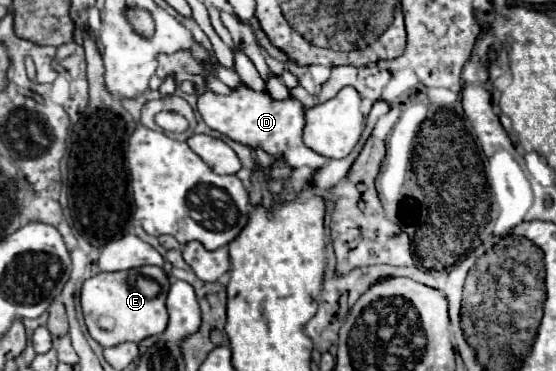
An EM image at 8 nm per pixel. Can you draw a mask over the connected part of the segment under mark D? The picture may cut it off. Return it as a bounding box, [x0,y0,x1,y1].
[199,86,317,168]

